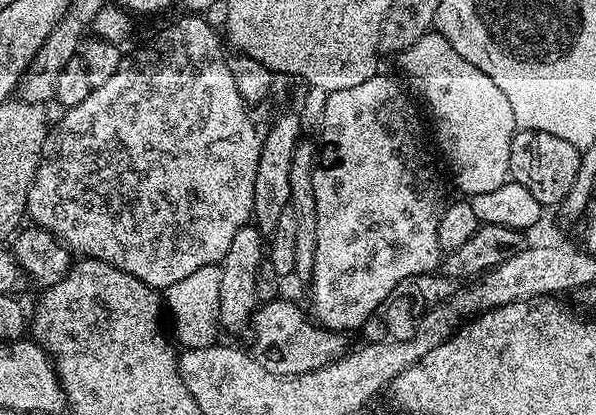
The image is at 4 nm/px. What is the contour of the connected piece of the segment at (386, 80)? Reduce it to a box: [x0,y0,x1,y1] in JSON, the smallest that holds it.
[311,75,446,331]

